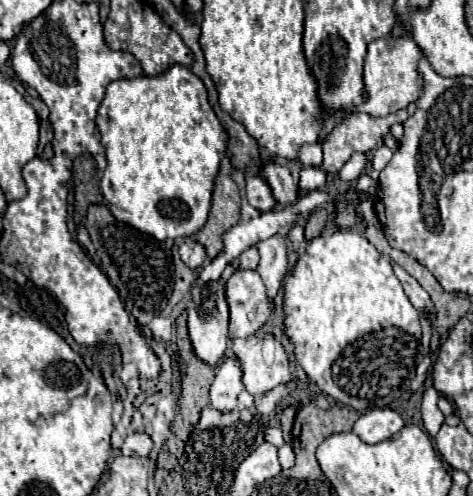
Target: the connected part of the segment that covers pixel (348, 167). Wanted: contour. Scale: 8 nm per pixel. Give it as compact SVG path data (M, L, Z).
M356 152L356 154L352 154L352 158L338 172L340 180L346 180L346 182L356 180L362 174L362 170L366 168L368 162L370 162L370 152Z

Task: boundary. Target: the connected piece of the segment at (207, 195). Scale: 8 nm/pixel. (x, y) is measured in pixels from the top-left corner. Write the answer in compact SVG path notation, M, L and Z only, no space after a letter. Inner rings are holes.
M176 64L156 78L142 76L112 82L106 88L106 96L98 108L96 128L108 160L102 178L108 210L120 222L126 222L156 240L194 236L208 218L214 178L228 148L228 134L208 104L202 80L190 68Z

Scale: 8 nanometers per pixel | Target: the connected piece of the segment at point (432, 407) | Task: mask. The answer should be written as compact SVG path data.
M426 384L424 400L422 400L422 422L424 422L426 432L432 438L438 434L438 430L444 422L444 414L438 408L438 398L440 398L440 394L436 392L436 388L432 384Z

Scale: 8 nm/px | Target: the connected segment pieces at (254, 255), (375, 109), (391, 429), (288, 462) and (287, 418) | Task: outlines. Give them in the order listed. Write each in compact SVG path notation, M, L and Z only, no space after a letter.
M252 246L248 250L244 250L234 262L232 262L234 268L242 268L242 270L256 270L258 266L258 248Z
M410 36L404 38L380 38L368 46L368 56L364 62L364 84L368 100L354 112L368 112L372 116L386 116L410 102L416 102L422 94L422 76L418 72L418 60L424 58L420 46Z
M374 408L362 414L354 424L354 434L366 444L378 444L400 432L404 420L390 408Z
M282 444L278 448L278 458L280 458L280 464L284 468L290 468L294 464L294 452L292 452L292 446L290 444Z
M290 406L284 410L282 418L280 418L280 426L282 426L283 438L286 443L292 442L292 422L294 422L294 416L296 416L296 408Z

